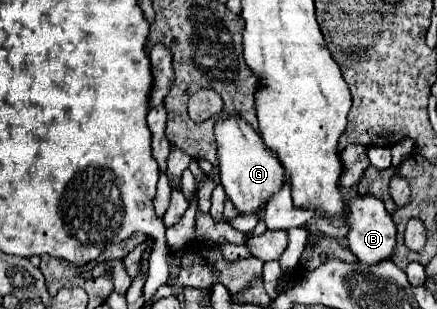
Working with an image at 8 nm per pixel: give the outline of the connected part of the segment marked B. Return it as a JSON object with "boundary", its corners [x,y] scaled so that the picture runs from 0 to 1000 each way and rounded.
{"boundary":[[[819,634],[801,647],[796,660],[796,725],[805,731],[796,757],[796,796],[828,854],[870,854],[874,841],[892,841],[902,816],[902,783],[906,783],[906,725],[888,680],[879,673],[879,654],[856,641],[856,634]]]}

